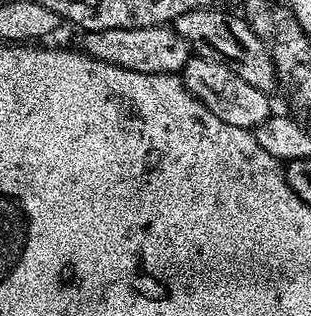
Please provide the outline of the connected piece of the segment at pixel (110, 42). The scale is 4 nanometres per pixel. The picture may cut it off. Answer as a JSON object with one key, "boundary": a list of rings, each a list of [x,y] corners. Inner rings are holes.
{"boundary":[[[167,25],[153,27],[111,27],[109,31],[86,31],[78,48],[88,57],[138,73],[182,74],[185,63],[193,56],[191,48]]]}

